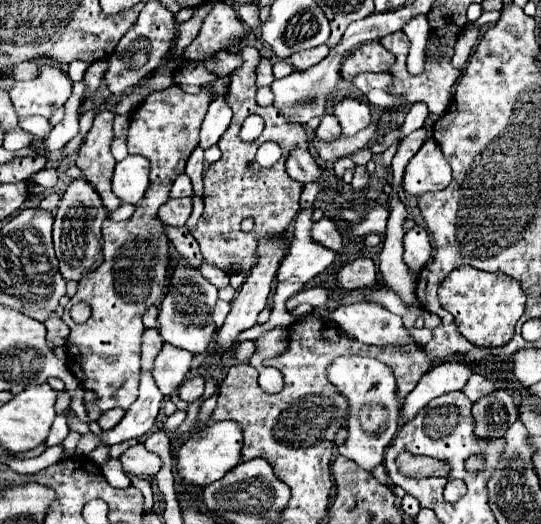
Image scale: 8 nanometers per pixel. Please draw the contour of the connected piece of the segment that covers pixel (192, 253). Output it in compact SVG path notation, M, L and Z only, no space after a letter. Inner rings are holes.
M168 226L166 234L170 236L170 242L176 246L176 250L182 254L182 258L188 260L188 264L192 268L200 270L204 258L202 258L202 252L200 252L194 236L188 232L188 228L170 228Z

